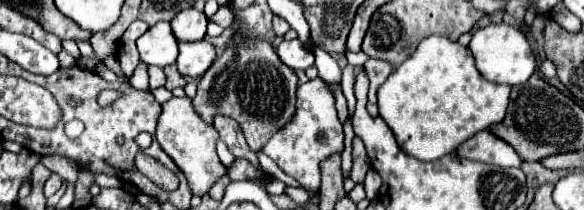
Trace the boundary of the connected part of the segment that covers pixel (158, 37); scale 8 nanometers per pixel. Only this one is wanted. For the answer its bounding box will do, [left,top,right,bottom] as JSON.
[137,21,177,67]

